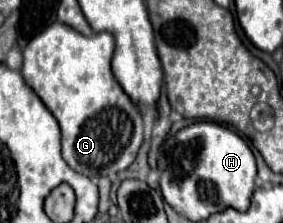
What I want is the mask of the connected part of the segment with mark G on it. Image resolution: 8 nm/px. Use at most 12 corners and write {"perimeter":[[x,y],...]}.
{"perimeter":[[54,22],[22,76],[86,176],[126,170],[144,142],[112,74],[114,38]]}

